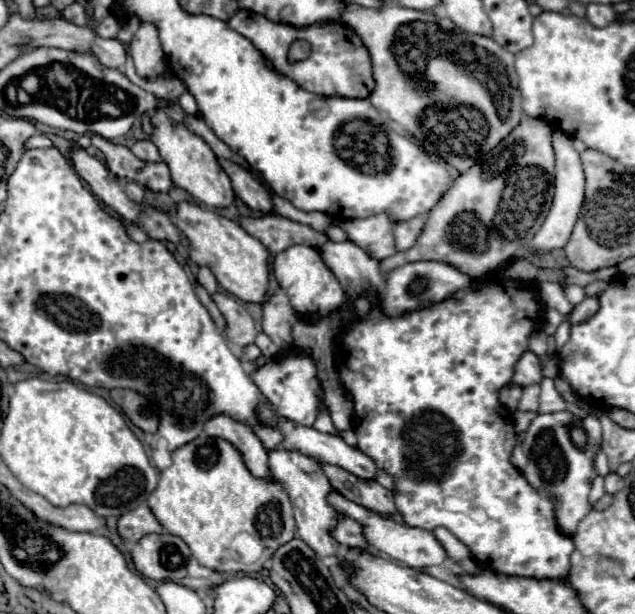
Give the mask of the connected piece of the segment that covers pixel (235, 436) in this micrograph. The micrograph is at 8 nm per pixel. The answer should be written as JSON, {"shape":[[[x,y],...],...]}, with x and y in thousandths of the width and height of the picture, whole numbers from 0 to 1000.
{"shape":[[[340,674],[340,681],[331,681],[321,691],[321,704],[328,710],[340,710],[340,713],[353,713],[353,717],[365,720],[384,743],[384,752],[400,775],[428,779],[428,772],[422,765],[422,739],[413,726],[413,720],[403,713],[394,691],[372,687],[359,674]]]}

